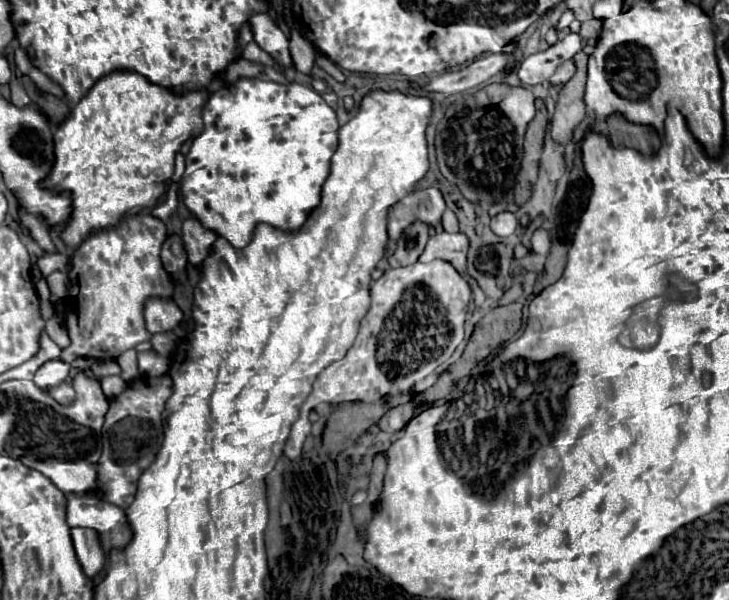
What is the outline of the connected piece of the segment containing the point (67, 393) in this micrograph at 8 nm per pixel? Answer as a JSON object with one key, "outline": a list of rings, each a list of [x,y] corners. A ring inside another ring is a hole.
{"outline":[[[63,381],[57,389],[53,389],[53,393],[49,393],[57,403],[61,403],[61,405],[71,405],[73,403],[73,399],[75,399],[75,391],[73,391],[73,387],[67,383],[67,381]]]}

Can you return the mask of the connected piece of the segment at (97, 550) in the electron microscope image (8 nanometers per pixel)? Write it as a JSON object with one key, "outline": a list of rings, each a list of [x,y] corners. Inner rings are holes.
{"outline":[[[71,529],[77,559],[87,577],[95,577],[105,565],[105,551],[101,549],[95,529]]]}

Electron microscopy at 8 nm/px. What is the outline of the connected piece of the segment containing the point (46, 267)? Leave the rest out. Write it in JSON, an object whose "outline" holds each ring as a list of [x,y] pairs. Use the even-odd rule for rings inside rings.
{"outline":[[[45,253],[45,257],[41,257],[41,259],[37,261],[37,265],[39,265],[39,269],[41,269],[43,275],[49,275],[49,273],[55,270],[66,270],[68,264],[69,258],[67,255],[61,255],[61,253],[57,253],[57,255]]]}

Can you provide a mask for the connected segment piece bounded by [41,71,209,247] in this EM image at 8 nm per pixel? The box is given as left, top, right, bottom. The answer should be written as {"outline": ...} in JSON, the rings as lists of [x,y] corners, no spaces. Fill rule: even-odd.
{"outline":[[[111,73],[101,77],[91,91],[71,109],[71,115],[53,135],[53,153],[55,163],[49,175],[41,181],[41,187],[51,191],[67,191],[71,193],[71,215],[61,227],[61,241],[67,247],[79,247],[89,233],[97,229],[115,227],[121,215],[133,215],[141,209],[153,207],[161,193],[165,191],[165,183],[173,175],[175,153],[179,147],[201,131],[201,107],[209,99],[205,89],[175,95],[165,87],[149,83],[139,73]]]}

